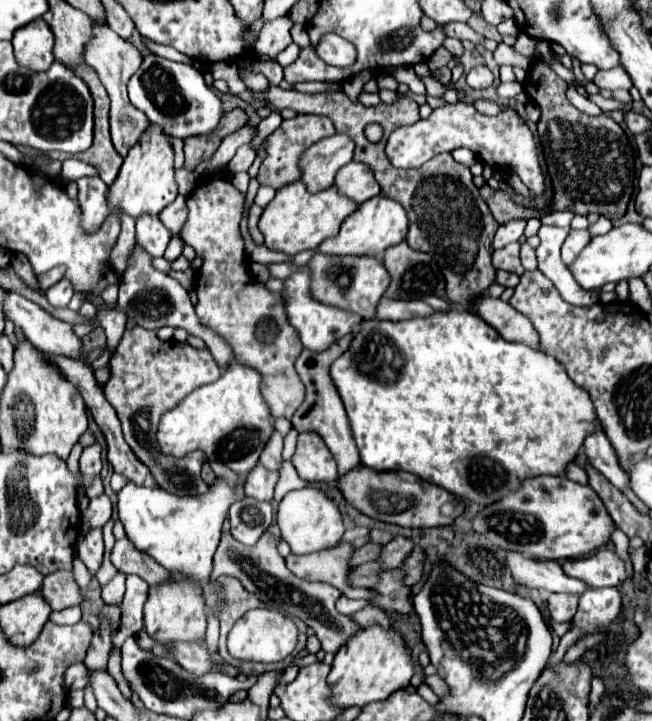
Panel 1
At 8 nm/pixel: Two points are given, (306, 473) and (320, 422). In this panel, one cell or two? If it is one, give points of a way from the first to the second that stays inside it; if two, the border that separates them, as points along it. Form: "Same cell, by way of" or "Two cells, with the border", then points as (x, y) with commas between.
Two cells, with the border (299, 434), (312, 432), (324, 440), (326, 447), (330, 449), (336, 460), (340, 477)

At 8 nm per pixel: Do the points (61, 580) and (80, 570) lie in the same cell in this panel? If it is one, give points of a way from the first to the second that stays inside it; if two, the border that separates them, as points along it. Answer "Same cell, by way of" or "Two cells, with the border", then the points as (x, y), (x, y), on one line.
Two cells, with the border (73, 570), (73, 574), (76, 578), (76, 581), (80, 584), (82, 591), (85, 592)

